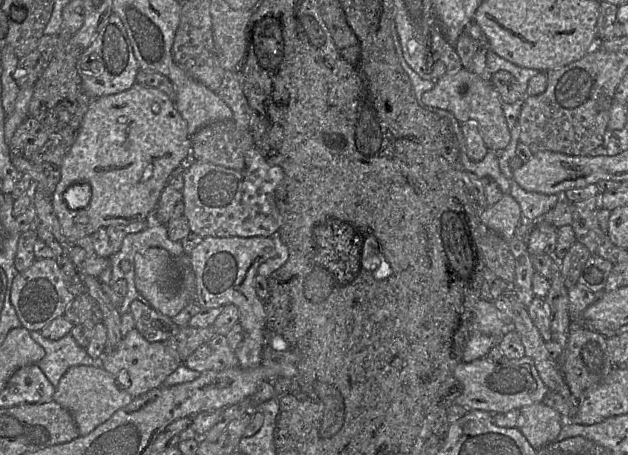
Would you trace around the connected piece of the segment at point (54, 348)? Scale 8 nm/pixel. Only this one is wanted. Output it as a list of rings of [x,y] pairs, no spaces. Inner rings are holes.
[[[30,331],[30,335],[45,350],[44,357],[36,364],[55,388],[69,368],[80,365],[92,366],[97,363],[70,333],[59,340],[47,339],[40,331]]]

